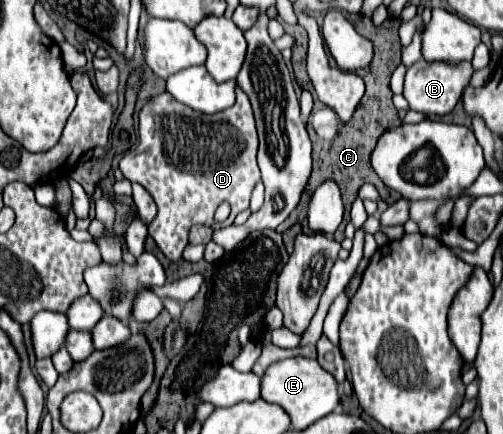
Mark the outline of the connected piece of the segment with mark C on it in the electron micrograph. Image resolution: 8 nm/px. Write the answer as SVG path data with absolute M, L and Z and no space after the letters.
M371 18L366 20L367 30L372 30L372 33L376 34L376 38L372 36L371 39L374 45L374 60L366 68L366 70L358 70L357 74L360 75L363 80L366 80L366 94L364 98L360 100L358 104L358 110L354 112L350 124L342 124L338 134L330 140L330 142L316 142L314 146L314 152L312 152L312 158L314 158L314 168L312 168L312 176L308 180L308 186L302 194L302 200L300 204L296 206L296 210L286 218L286 222L282 226L278 226L278 232L284 232L288 230L292 224L302 224L302 230L306 232L308 230L308 200L312 196L312 192L316 190L316 186L328 178L336 180L340 190L342 190L342 200L344 200L344 208L346 208L346 214L344 214L344 222L340 224L340 228L336 230L336 234L332 234L332 238L336 242L340 242L344 238L344 226L346 222L350 220L350 206L352 202L358 198L358 190L362 184L370 182L378 188L380 192L380 198L386 202L386 204L392 204L396 202L396 198L400 198L398 192L392 192L388 186L384 186L384 182L376 176L372 164L370 164L370 152L378 140L378 136L392 128L392 126L400 126L400 118L398 118L398 112L392 104L392 90L390 90L390 76L392 72L396 70L396 66L400 64L400 42L398 42L398 28L400 28L400 20L396 20L396 26L394 26L394 20L386 20L382 26L375 28L372 24Z

